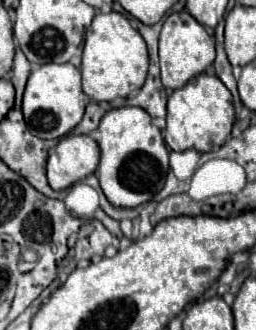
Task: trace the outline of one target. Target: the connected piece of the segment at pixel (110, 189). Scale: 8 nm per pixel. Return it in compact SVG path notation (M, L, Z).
M134 106L114 108L100 120L98 146L102 156L96 176L106 198L118 208L136 208L148 202L166 182L168 148L162 132L150 120L148 112Z

